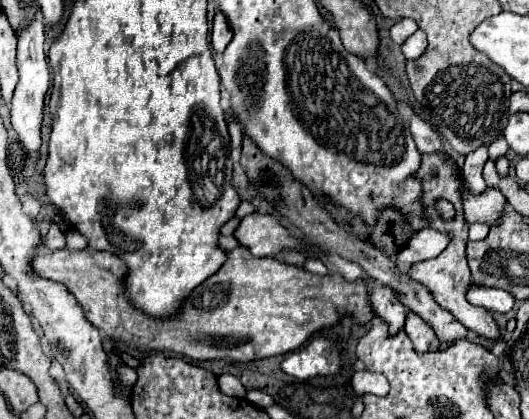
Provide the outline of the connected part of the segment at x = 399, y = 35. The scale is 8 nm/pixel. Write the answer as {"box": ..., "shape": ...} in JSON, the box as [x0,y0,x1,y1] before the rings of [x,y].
{"box":[390,19,418,45],"shape":[[[400,19],[392,29],[390,29],[390,37],[394,43],[402,45],[414,31],[418,29],[418,25],[412,19]]]}

